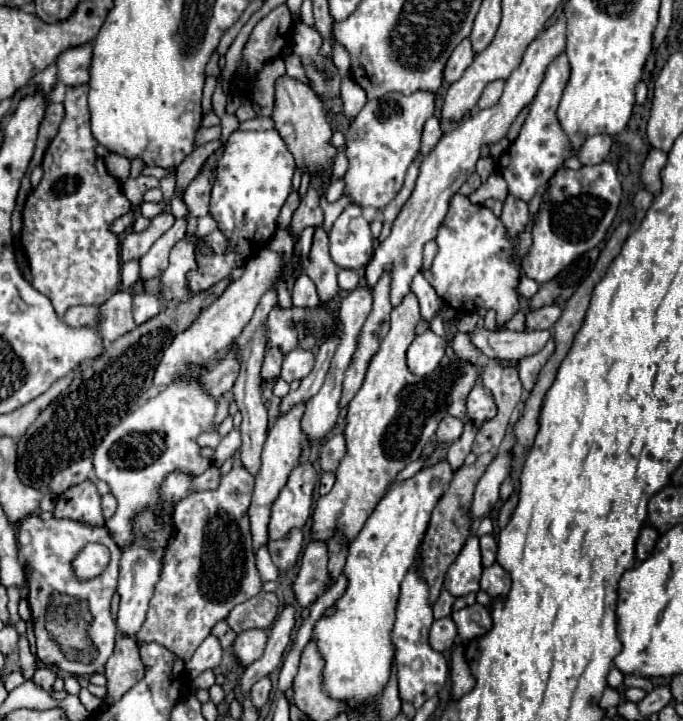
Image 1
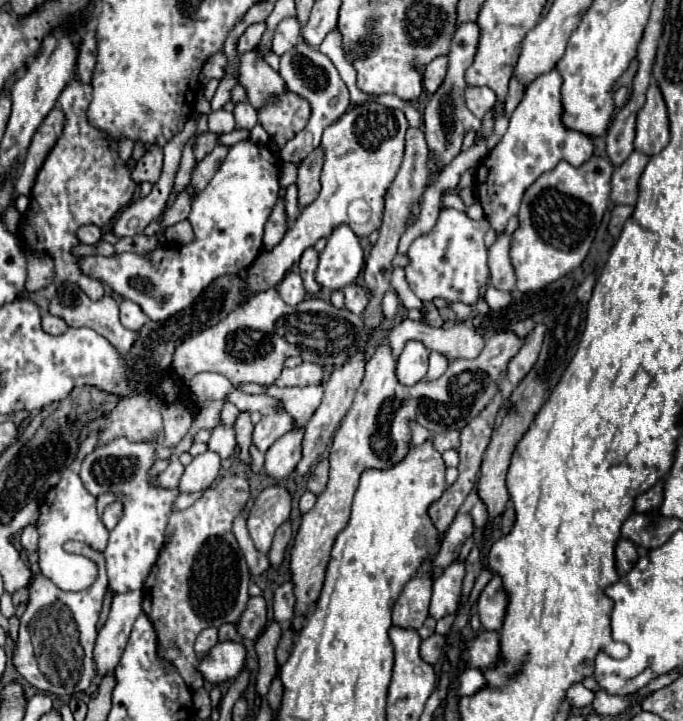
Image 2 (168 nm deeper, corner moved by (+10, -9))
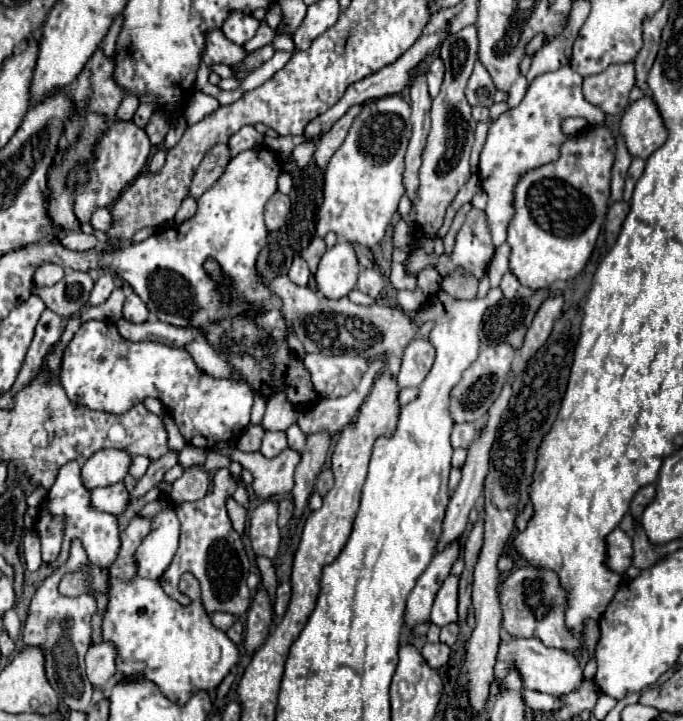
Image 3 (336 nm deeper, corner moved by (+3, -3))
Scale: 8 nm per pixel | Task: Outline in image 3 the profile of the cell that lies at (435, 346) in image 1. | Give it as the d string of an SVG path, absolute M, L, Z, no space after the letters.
M411 340L401 358L401 370L397 376L399 388L419 386L429 374L435 360L435 348L427 340Z

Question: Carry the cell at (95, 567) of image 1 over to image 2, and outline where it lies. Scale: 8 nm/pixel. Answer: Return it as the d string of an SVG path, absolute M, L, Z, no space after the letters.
M64 470L60 482L54 488L50 488L40 506L40 518L36 522L36 528L40 532L40 572L46 574L46 578L50 578L60 590L66 592L82 592L90 588L98 576L98 566L86 556L64 552L62 544L70 538L86 538L82 542L102 552L108 542L108 530L96 512L96 498L82 486L82 480L76 472Z

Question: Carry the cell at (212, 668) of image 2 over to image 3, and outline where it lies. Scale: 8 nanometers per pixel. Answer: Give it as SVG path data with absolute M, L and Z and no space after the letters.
M185 573L179 582L179 589L187 595L191 603L181 606L175 598L167 596L157 580L133 576L131 580L121 580L109 574L109 604L101 616L101 638L117 650L117 678L119 682L149 680L157 684L161 694L175 704L185 704L199 690L215 690L229 670L239 662L237 646L227 638L227 634L211 624L209 614L201 604L200 585L191 573Z

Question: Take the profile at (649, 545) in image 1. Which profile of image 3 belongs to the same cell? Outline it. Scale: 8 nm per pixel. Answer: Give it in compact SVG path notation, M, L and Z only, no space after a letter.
M615 528L605 538L605 544L607 544L607 558L605 558L607 568L617 574L623 574L631 566L631 554L633 554L631 538L621 528Z

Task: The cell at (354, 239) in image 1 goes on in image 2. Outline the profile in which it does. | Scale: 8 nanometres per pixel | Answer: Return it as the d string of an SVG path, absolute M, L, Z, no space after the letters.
M340 224L328 236L326 248L320 254L320 264L316 270L316 280L326 290L342 290L352 284L364 266L364 252L360 238L350 226Z

